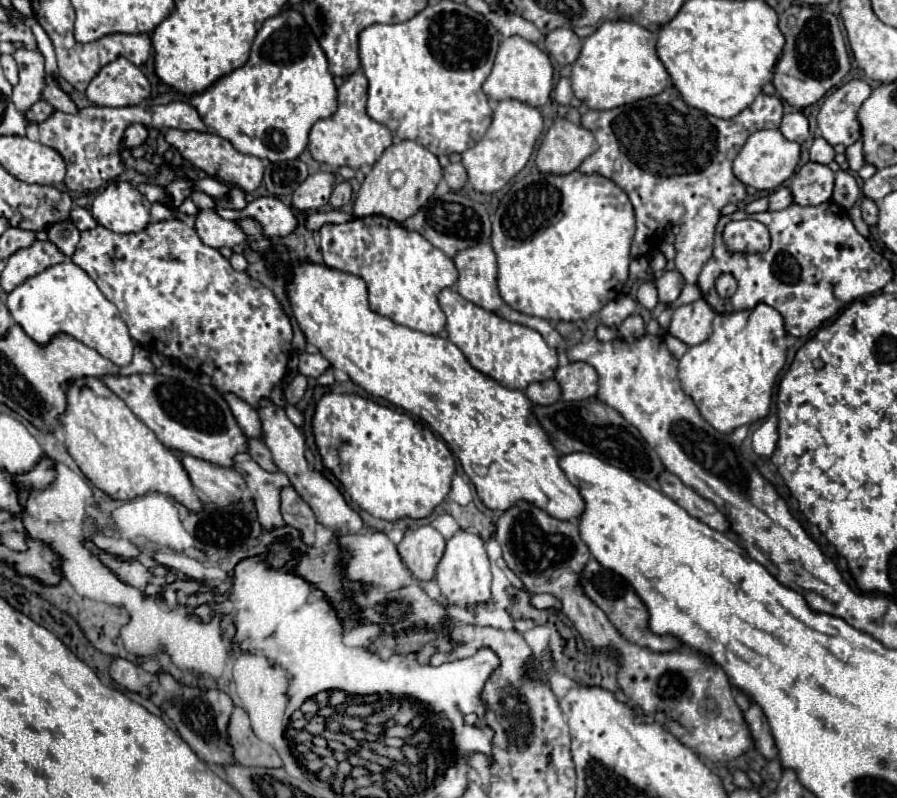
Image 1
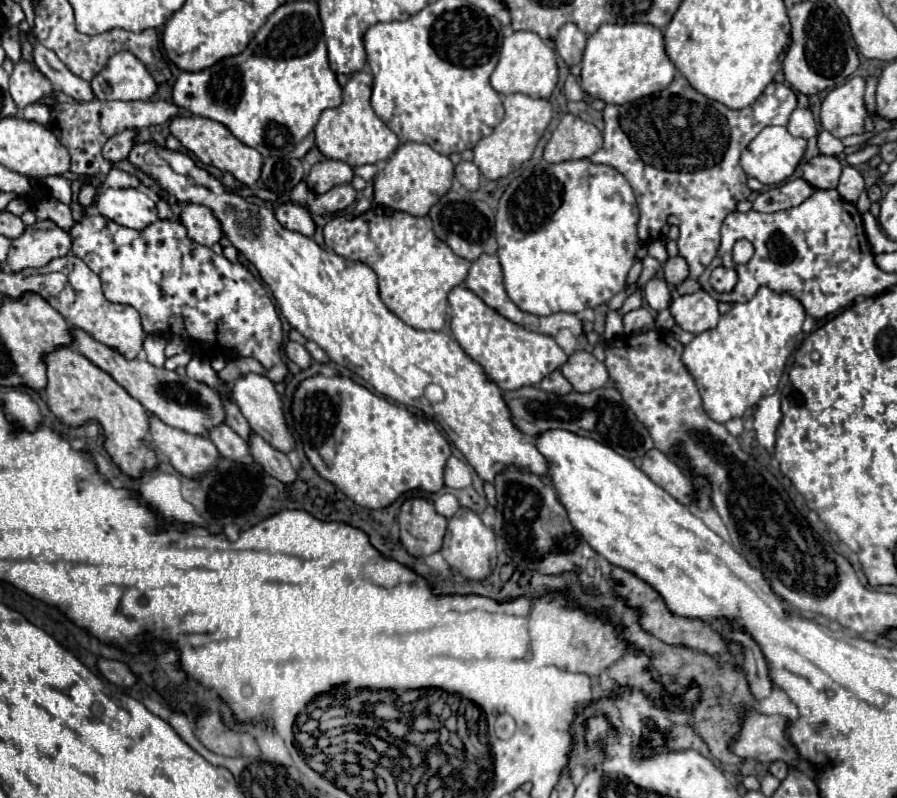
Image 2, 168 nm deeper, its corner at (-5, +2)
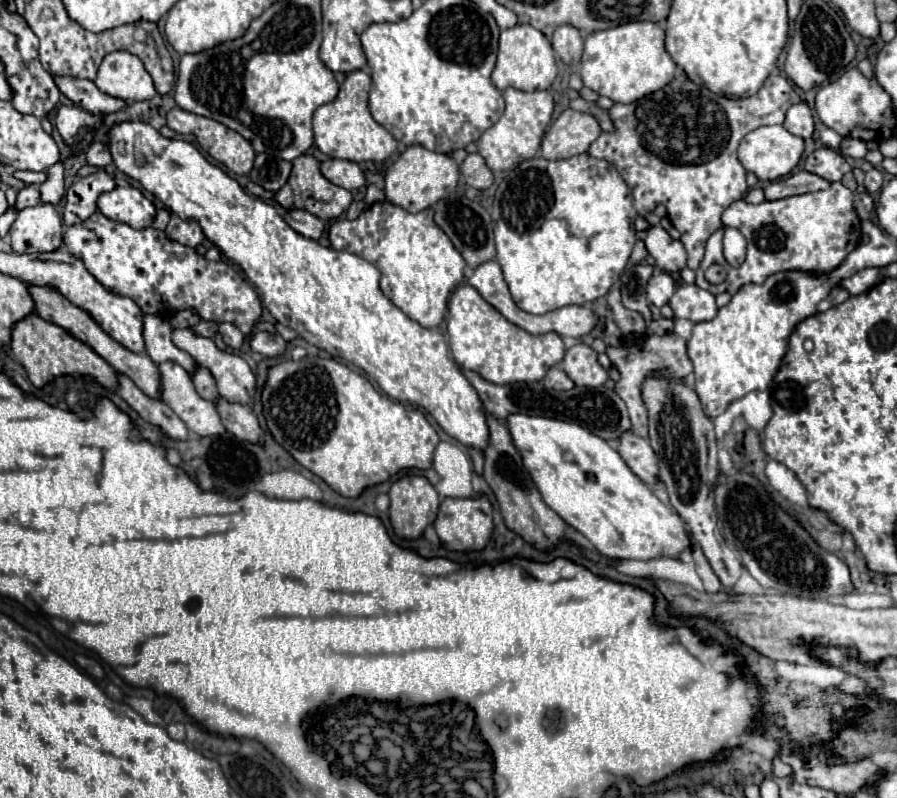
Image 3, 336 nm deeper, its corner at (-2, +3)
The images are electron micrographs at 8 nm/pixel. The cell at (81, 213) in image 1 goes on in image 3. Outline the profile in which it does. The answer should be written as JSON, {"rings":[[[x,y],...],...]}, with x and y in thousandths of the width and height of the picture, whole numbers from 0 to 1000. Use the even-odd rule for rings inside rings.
{"rings":[[[19,213],[14,221],[21,223],[23,228],[28,228],[28,231],[39,231],[39,233],[48,231],[52,226],[50,216],[35,216],[35,213]]]}

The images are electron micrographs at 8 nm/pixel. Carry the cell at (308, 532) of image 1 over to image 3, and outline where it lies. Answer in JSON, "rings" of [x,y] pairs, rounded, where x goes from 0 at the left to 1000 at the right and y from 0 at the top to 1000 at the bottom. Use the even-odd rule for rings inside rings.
{"rings":[[[244,499],[242,516],[246,519],[246,526],[249,526],[253,541],[264,546],[264,551],[278,551],[280,556],[295,554],[295,541],[289,534],[289,526],[278,509],[258,506],[258,504]]]}

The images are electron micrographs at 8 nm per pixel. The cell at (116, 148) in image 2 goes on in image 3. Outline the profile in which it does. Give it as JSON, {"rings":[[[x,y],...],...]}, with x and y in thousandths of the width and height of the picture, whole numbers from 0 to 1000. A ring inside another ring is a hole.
{"rings":[[[113,178],[101,180],[101,185],[99,185],[99,190],[95,195],[97,195],[97,203],[99,206],[110,208],[110,211],[117,211],[119,206],[126,203],[126,195],[122,190],[122,183],[119,180],[113,180]]]}

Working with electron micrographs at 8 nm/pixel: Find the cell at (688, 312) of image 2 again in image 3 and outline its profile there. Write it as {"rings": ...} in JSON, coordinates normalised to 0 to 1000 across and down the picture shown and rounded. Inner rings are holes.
{"rings":[[[759,356],[755,361],[755,366],[748,371],[746,383],[753,391],[753,398],[770,401],[773,406],[795,401],[799,396],[797,371],[788,363],[777,361],[775,356],[770,356],[770,358]]]}

